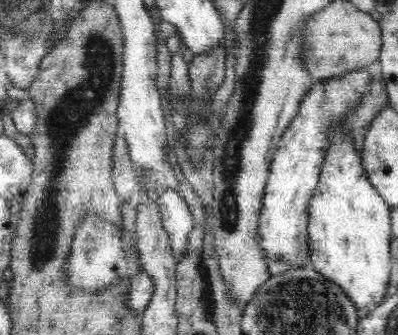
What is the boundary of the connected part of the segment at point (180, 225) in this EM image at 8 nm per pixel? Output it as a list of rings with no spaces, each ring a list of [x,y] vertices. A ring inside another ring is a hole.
[[[167,188],[159,196],[160,218],[163,228],[169,235],[169,242],[172,252],[177,261],[183,259],[183,254],[187,252],[187,236],[193,230],[193,215],[185,199],[179,195],[177,190]]]

